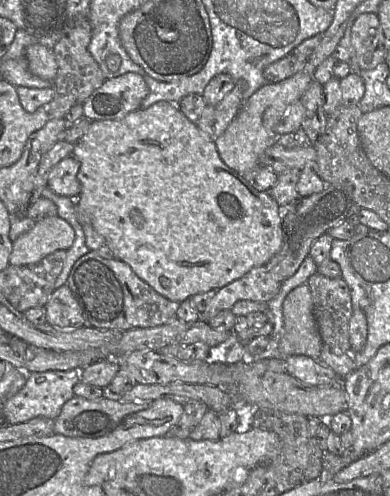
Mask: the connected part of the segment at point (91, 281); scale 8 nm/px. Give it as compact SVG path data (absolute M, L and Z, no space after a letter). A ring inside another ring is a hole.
M89 251L73 265L66 285L82 310L85 326L128 331L166 324L176 318L178 302L170 301L140 279L129 265L117 258L106 259Z

